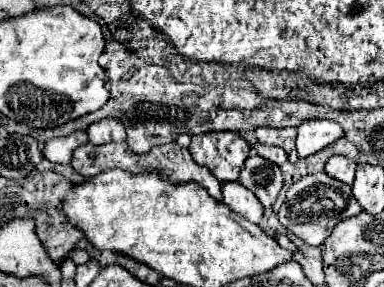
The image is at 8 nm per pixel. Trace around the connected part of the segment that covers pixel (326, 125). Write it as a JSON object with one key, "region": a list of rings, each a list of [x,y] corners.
{"region":[[[308,119],[298,127],[296,137],[296,151],[298,157],[308,157],[318,153],[320,149],[328,147],[332,141],[340,139],[344,135],[342,127],[334,121],[326,119]]]}

